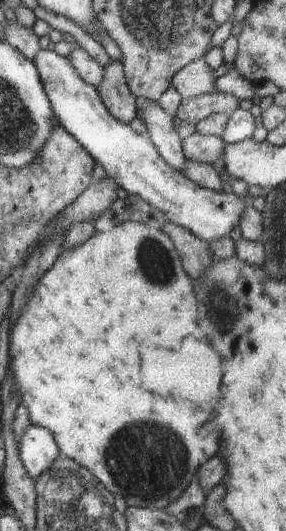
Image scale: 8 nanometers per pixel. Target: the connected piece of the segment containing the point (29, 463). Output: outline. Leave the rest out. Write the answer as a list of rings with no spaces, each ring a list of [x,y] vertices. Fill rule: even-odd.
[[[34,423],[20,445],[23,462],[36,481],[64,455],[57,437],[49,429]]]

